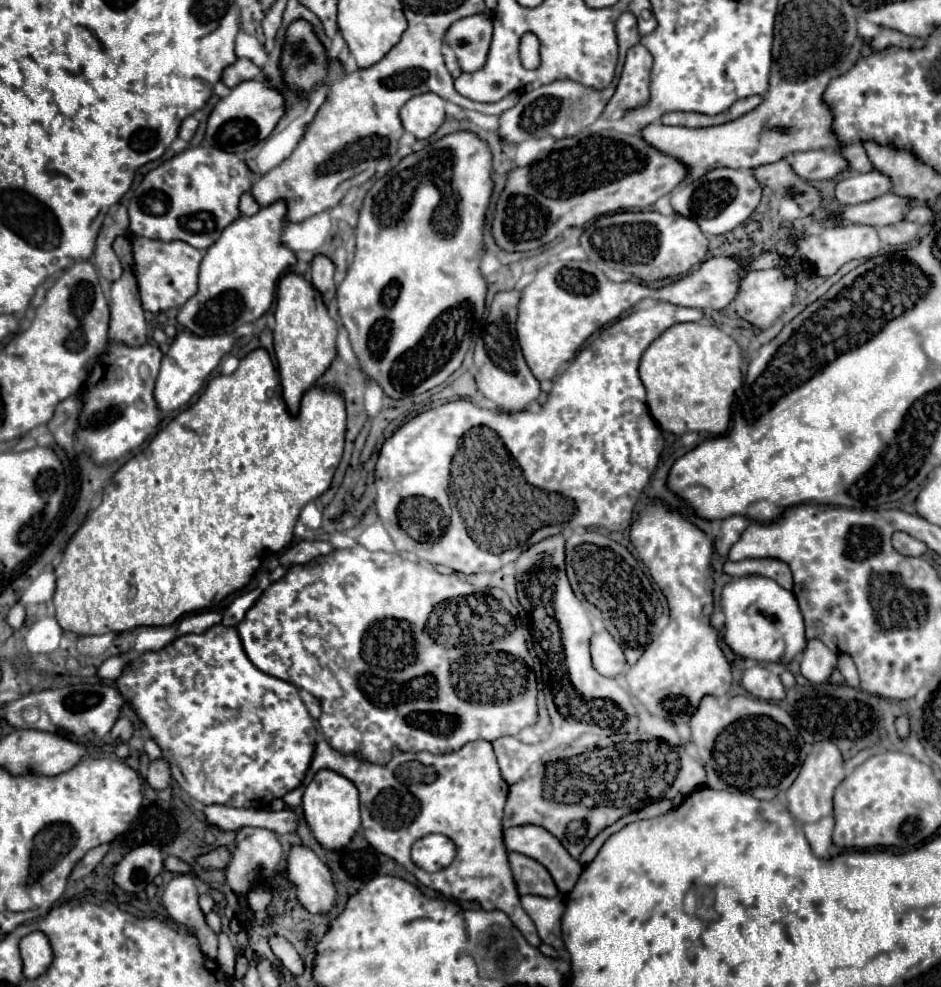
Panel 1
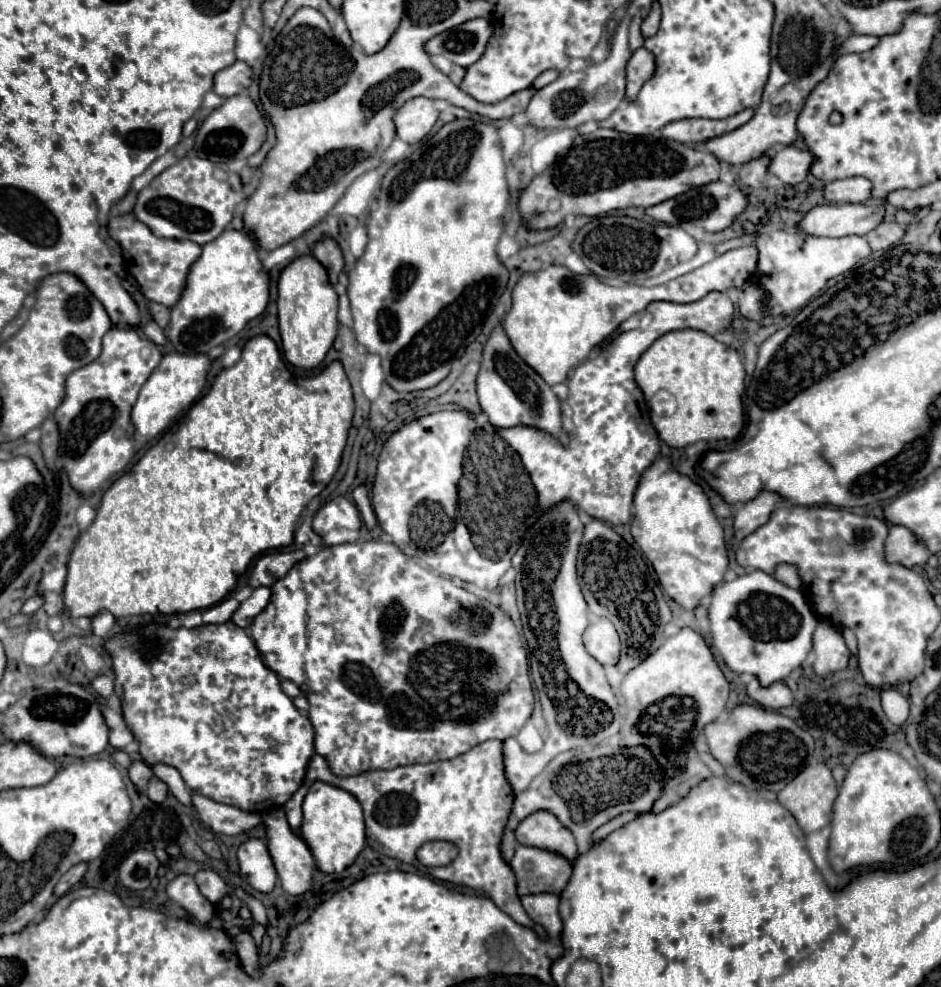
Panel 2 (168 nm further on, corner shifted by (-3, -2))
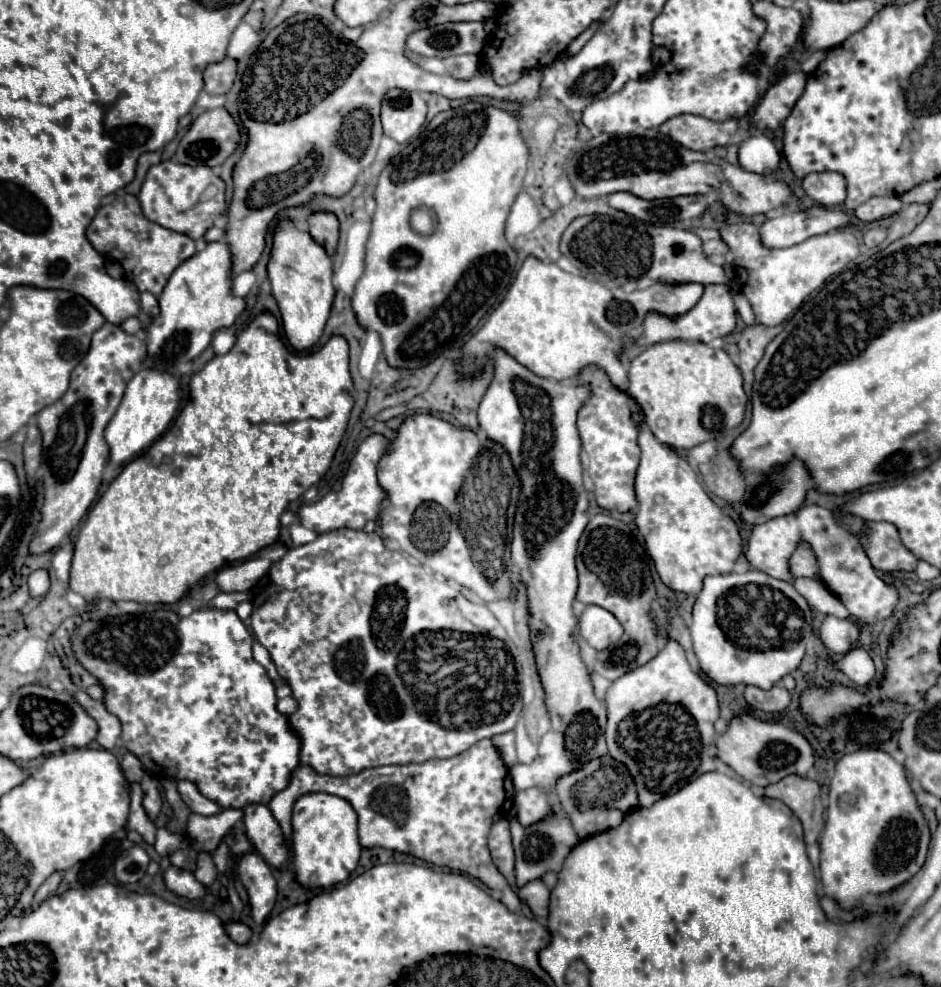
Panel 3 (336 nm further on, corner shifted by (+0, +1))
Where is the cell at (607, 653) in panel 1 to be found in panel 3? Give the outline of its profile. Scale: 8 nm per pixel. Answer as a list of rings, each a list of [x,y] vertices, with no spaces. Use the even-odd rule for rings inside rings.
[[[586,606],[578,622],[578,634],[596,650],[606,650],[622,636],[622,626],[614,614],[600,606]]]

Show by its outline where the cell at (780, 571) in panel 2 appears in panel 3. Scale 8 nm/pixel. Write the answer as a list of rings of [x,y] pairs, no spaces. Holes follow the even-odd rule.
[[[800,544],[798,550],[792,554],[790,558],[790,574],[794,578],[800,578],[800,576],[808,576],[808,578],[814,578],[814,580],[820,580],[818,578],[818,570],[816,570],[816,558],[810,550],[808,544]]]

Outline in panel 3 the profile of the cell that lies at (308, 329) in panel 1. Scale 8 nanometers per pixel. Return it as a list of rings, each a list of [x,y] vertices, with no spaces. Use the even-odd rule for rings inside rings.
[[[280,222],[274,230],[274,248],[268,264],[268,278],[272,284],[272,296],[278,302],[282,314],[282,326],[290,346],[298,352],[310,350],[318,344],[326,320],[334,302],[334,286],[332,286],[332,258],[324,252],[324,248],[312,242],[308,232],[298,230],[292,222]]]

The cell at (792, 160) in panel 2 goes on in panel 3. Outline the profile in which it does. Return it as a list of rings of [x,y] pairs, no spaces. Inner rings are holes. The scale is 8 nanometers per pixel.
[[[756,134],[750,136],[746,140],[746,144],[740,146],[740,166],[748,172],[756,172],[762,176],[772,174],[774,170],[778,170],[780,166],[780,152],[776,150],[776,146],[772,144],[770,138],[766,138],[764,134]]]

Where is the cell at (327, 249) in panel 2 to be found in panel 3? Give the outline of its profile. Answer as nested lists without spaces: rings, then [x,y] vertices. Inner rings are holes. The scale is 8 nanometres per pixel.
[[[316,212],[308,218],[310,224],[310,236],[314,238],[314,242],[322,244],[326,254],[332,256],[336,252],[336,244],[338,244],[338,220],[334,214],[326,214],[326,212]]]

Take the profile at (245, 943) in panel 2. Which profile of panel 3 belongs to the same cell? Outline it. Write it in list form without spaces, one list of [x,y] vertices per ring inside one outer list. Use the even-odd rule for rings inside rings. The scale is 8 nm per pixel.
[[[228,922],[226,932],[236,944],[248,944],[250,938],[252,938],[252,930],[242,922]]]

